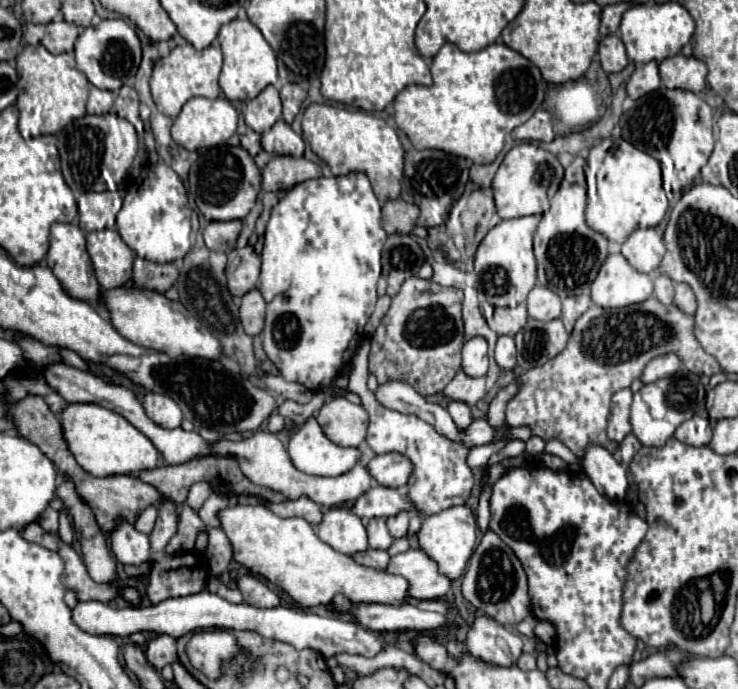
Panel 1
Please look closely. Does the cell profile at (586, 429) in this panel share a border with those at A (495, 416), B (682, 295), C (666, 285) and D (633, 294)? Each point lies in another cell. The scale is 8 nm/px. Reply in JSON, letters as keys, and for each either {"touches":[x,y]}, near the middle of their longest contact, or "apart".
{"A":{"touches":[510,398]},"B":{"touches":[681,311]},"C":{"touches":[661,303]},"D":{"touches":[622,307]}}

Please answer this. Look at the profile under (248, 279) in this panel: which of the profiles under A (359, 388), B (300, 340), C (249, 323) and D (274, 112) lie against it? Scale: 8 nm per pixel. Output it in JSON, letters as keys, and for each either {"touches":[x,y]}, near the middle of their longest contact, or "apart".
{"A":"apart","B":{"touches":[259,271]},"C":{"touches":[249,291]},"D":"apart"}

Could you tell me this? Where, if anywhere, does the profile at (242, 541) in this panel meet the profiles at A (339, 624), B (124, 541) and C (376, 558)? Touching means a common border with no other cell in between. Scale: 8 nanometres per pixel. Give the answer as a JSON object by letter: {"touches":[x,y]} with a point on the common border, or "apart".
{"A":{"touches":[304,608]},"B":"apart","C":{"touches":[366,566]}}

